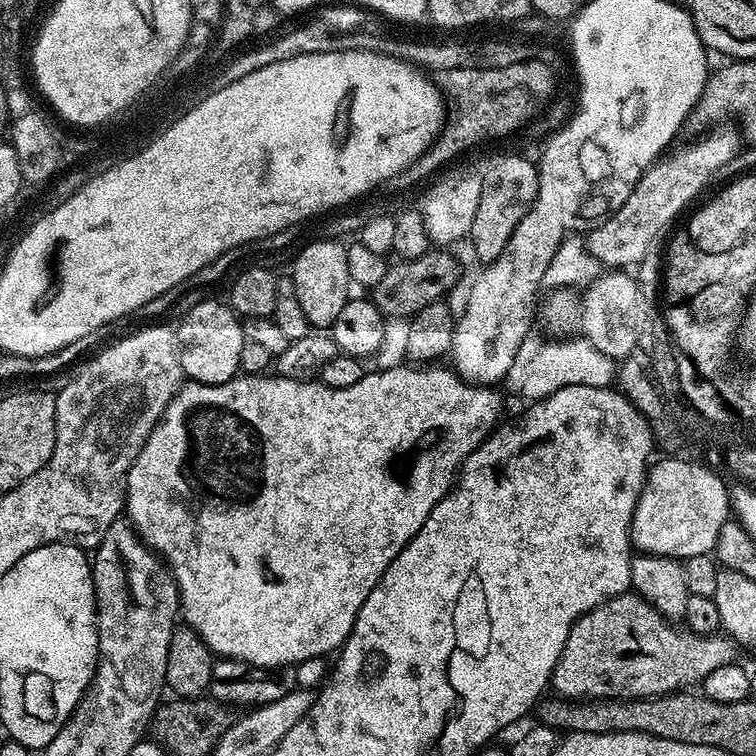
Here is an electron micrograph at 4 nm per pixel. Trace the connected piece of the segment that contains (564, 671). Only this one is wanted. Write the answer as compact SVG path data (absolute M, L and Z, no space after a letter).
M629 590L576 620L552 671L550 688L565 700L638 700L666 696L699 685L718 666L733 663L737 659L736 650L738 644L731 636L699 636L685 630L666 619L646 597Z

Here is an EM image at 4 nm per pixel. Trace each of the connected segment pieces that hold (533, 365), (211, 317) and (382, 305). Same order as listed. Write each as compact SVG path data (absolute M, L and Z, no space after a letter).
M530 334L518 346L514 362L506 377L506 385L512 392L525 396L528 402L544 400L550 394L566 386L594 386L606 388L617 375L617 365L611 356L602 354L587 338L548 338L543 340L537 334Z
M204 300L184 316L176 328L178 355L185 377L197 384L225 384L236 379L240 372L238 357L244 345L244 326L241 317L227 303Z
M432 248L421 258L397 261L389 265L378 286L372 289L370 298L385 317L396 316L402 320L416 315L418 310L441 300L460 280L462 270L457 258L446 248Z

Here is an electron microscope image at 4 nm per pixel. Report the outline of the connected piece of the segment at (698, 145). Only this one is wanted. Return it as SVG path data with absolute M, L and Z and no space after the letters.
M736 126L713 127L707 134L692 138L689 144L682 145L677 152L669 151L640 175L640 180L624 205L587 233L588 253L608 270L628 270L640 264L642 258L653 251L655 244L652 243L675 222L676 215L716 175L720 176L724 164L741 151L742 133Z

